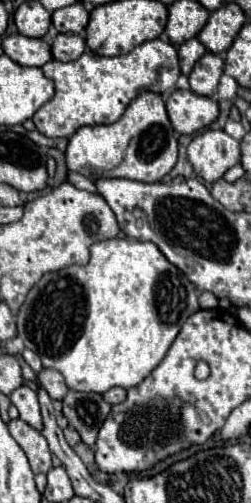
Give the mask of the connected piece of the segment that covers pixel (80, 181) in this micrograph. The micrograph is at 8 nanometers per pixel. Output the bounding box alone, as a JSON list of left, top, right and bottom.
[69,172,97,194]

